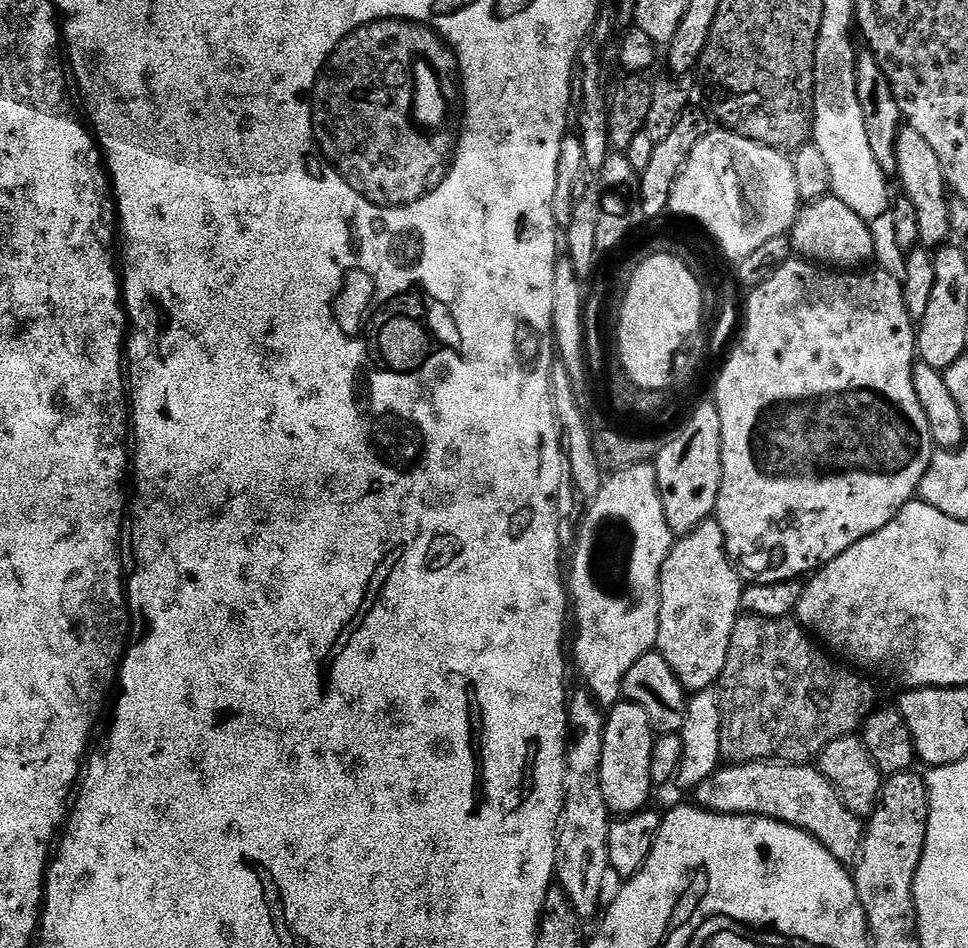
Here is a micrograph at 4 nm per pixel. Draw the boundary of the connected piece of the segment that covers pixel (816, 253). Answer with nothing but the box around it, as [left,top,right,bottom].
[790,194,876,270]

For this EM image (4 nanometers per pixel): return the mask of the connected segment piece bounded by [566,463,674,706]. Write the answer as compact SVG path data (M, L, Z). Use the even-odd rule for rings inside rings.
M655 463L651 464L639 464L638 466L630 466L629 468L623 468L621 472L613 472L603 481L600 493L596 496L594 502L587 505L586 511L583 513L582 520L600 520L600 516L614 517L621 516L624 520L628 520L629 524L635 529L636 537L636 560L632 560L632 588L628 591L628 596L624 596L624 600L608 600L608 596L604 596L604 592L596 592L596 584L592 584L592 580L588 580L588 572L584 572L584 540L574 540L574 547L572 548L572 569L567 569L566 572L566 587L570 593L570 612L574 617L574 624L576 620L576 645L571 645L570 652L576 655L576 668L584 675L584 680L587 691L591 693L593 697L601 705L611 706L621 699L622 685L626 674L624 668L630 668L634 666L634 662L638 662L638 658L642 658L642 654L653 651L656 647L656 639L658 638L658 618L660 617L660 571L662 566L666 562L666 558L670 554L674 543L674 537L670 526L666 522L666 514L662 510L662 498L660 497L660 491L658 490L658 478L656 477Z

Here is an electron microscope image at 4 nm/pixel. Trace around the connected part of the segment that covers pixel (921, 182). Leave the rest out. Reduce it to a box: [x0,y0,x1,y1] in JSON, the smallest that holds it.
[896,126,952,250]

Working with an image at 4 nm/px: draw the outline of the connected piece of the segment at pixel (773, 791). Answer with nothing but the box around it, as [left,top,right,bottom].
[694,760,866,866]

